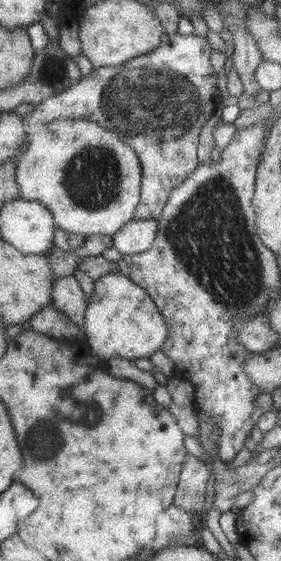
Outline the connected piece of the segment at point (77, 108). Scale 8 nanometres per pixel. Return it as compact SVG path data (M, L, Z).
M175 33L163 36L162 46L150 54L135 57L117 67L95 67L93 72L85 74L78 83L72 84L58 95L43 99L35 105L32 112L23 116L27 136L23 150L28 147L30 139L41 127L59 118L93 120L103 128L111 128L111 132L119 132L119 136L123 136L123 140L131 144L131 148L138 153L142 165L141 203L133 220L158 222L170 192L200 165L197 159L199 130L211 118L220 99L217 74L211 64L211 55L211 46L207 39L199 38L196 34Z

